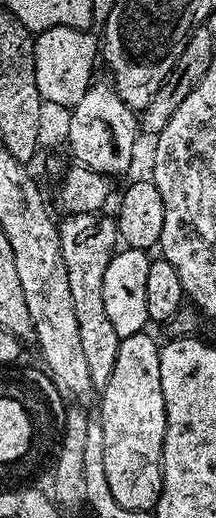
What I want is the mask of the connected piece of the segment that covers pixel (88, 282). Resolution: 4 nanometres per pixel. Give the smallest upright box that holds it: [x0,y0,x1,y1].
[59,213,120,393]

